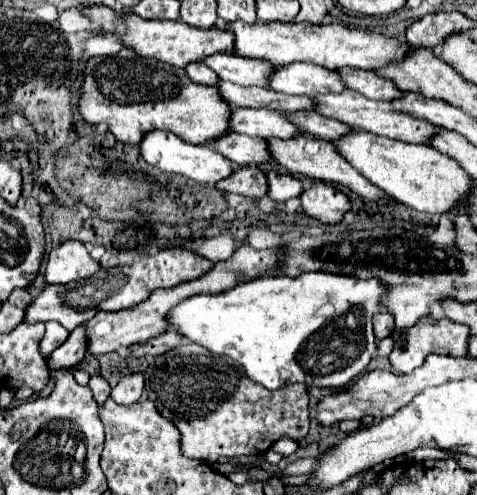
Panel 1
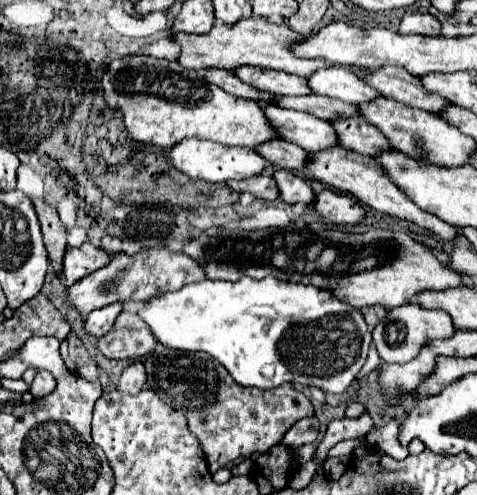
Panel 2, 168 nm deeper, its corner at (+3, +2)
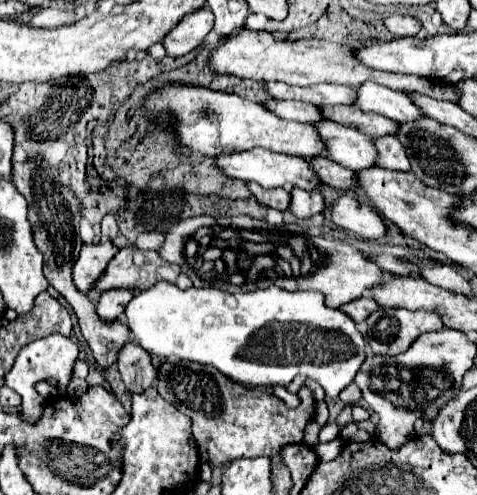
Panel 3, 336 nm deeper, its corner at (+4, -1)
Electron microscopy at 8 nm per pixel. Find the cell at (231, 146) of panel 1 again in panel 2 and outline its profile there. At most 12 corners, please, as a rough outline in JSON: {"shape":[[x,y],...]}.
{"shape":[[284,139],[260,145],[274,167],[302,171],[308,151]]}

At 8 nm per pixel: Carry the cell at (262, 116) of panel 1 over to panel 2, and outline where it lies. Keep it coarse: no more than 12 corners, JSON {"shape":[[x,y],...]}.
{"shape":[[264,107],[286,141],[310,153],[338,145],[330,121]]}

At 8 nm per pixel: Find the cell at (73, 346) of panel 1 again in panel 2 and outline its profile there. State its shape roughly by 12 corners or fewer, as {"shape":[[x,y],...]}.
{"shape":[[122,303],[92,311],[84,325],[92,337],[114,327]]}

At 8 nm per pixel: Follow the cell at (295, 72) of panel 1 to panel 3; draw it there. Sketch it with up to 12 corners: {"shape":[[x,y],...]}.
{"shape":[[371,82],[359,84],[355,106],[395,122],[423,112],[407,98]]}

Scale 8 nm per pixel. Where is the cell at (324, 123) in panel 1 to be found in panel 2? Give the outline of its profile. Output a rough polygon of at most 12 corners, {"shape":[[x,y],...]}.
{"shape":[[364,117],[334,119],[340,145],[366,157],[392,151]]}

